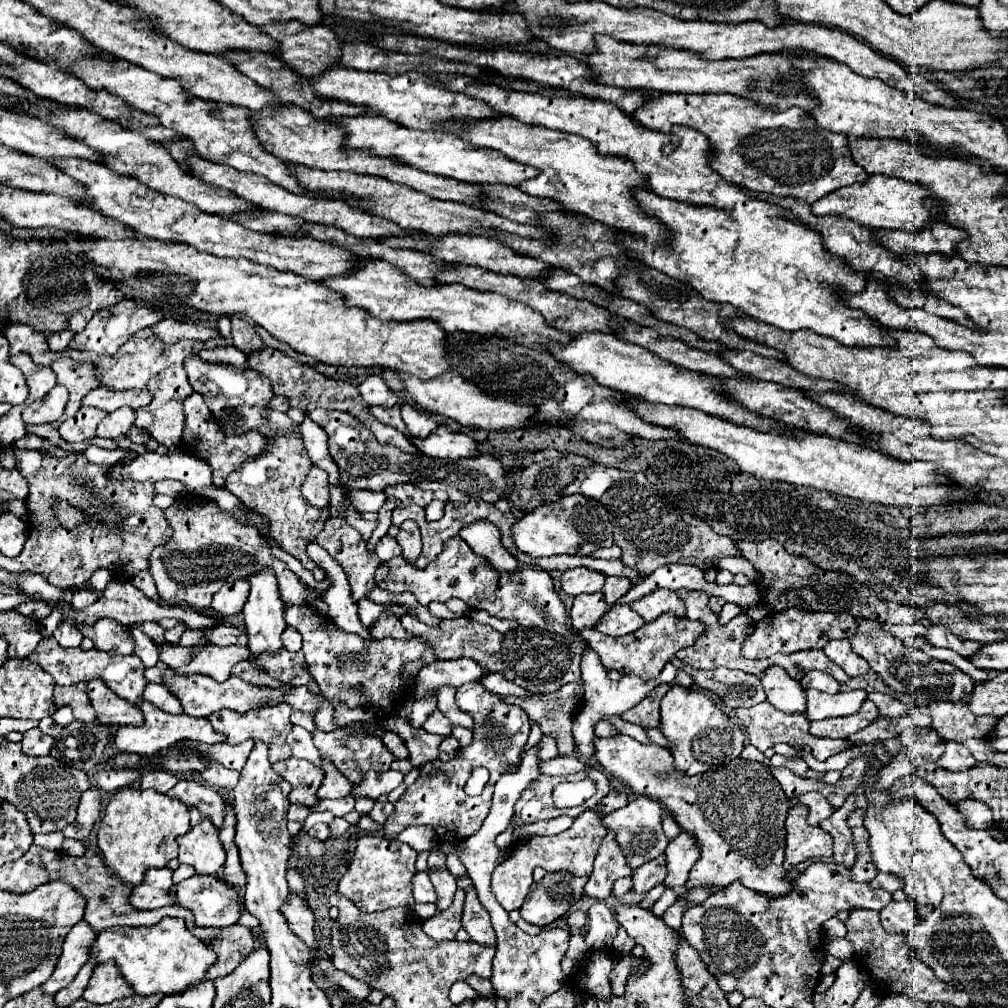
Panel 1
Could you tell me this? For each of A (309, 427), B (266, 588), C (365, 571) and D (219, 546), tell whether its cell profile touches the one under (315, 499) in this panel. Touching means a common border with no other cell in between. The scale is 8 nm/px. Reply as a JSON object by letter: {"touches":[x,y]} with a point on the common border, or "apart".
{"A":{"touches":[324,470]},"B":"apart","C":{"touches":[330,495]},"D":"apart"}

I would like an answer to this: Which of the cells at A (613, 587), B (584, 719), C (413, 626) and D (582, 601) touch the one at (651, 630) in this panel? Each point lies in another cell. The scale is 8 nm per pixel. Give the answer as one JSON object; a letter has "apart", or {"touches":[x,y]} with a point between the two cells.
{"A":"apart","B":{"touches":[646,679]},"C":{"touches":[583,639]},"D":{"touches":[586,628]}}

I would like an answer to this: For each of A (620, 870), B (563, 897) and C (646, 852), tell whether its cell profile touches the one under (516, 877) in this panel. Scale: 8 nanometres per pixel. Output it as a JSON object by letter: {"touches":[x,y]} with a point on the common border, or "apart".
{"A":{"touches":[597,852]},"B":{"touches":[568,871]},"C":{"touches":[603,824]}}

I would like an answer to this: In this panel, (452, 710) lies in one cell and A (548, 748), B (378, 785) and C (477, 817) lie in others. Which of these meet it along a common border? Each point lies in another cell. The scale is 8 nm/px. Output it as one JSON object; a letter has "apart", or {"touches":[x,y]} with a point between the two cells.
{"A":"apart","B":"apart","C":{"touches":[463,710]}}

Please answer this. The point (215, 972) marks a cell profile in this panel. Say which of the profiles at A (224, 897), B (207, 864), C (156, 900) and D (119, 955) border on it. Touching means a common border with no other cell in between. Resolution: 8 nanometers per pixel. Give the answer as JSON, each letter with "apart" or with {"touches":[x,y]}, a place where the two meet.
{"A":{"touches":[230,925]},"B":"apart","C":"apart","D":{"touches":[216,959]}}

